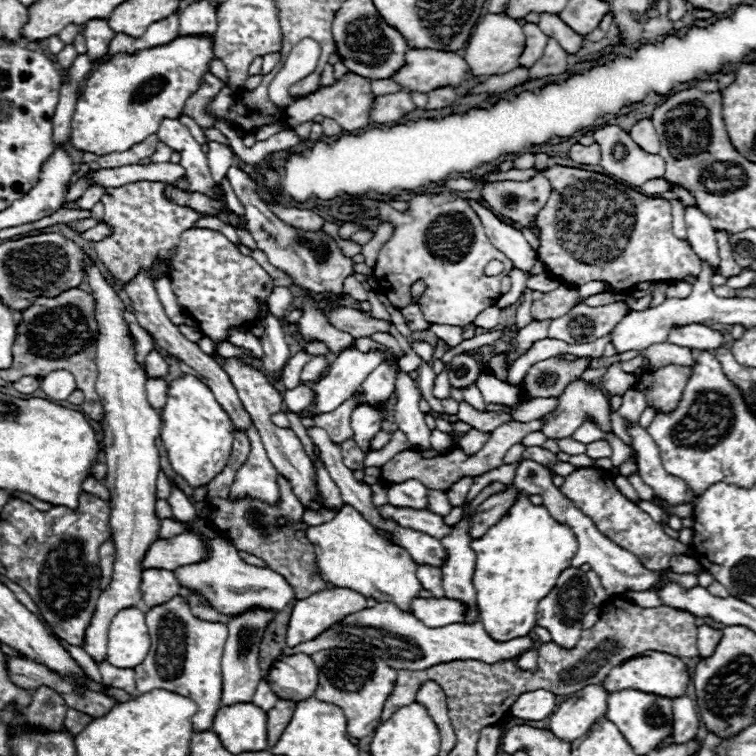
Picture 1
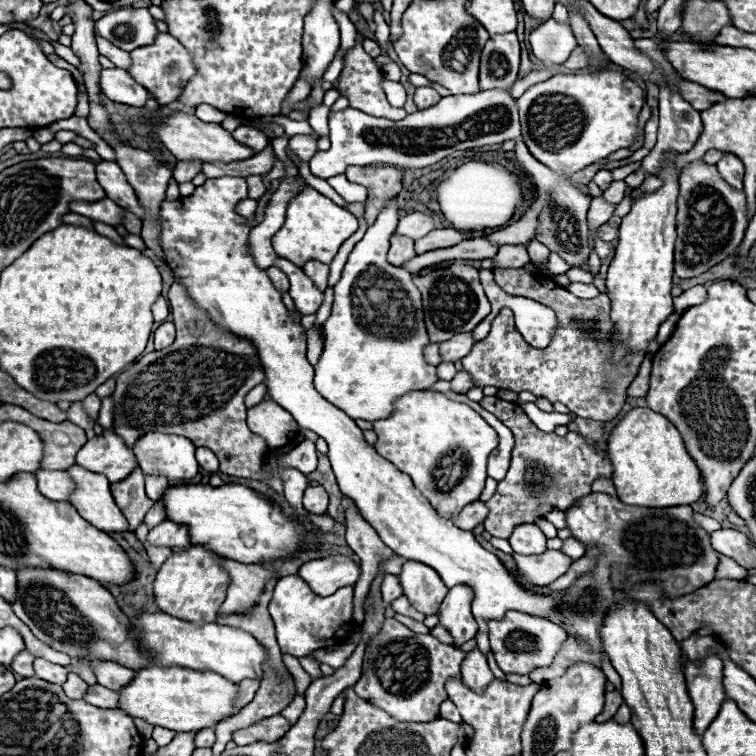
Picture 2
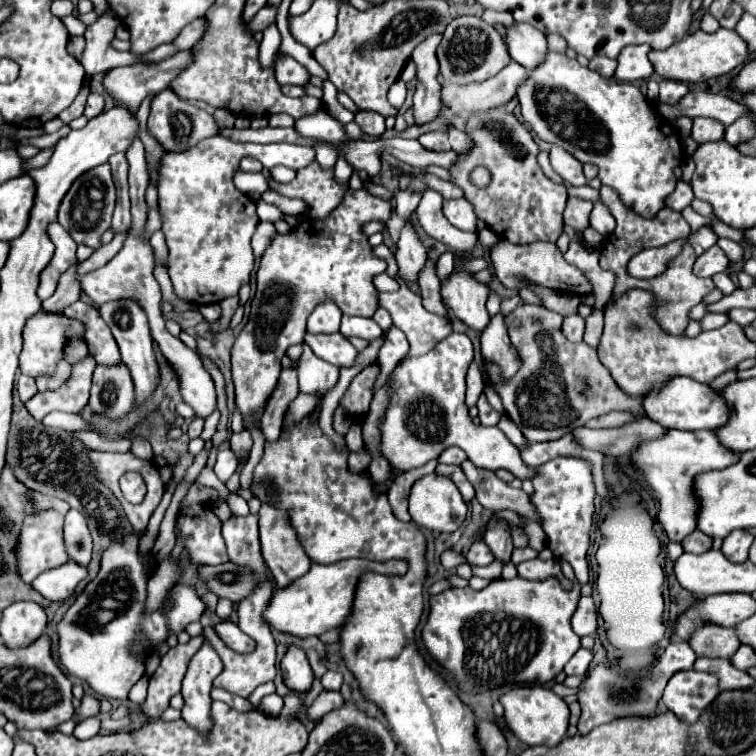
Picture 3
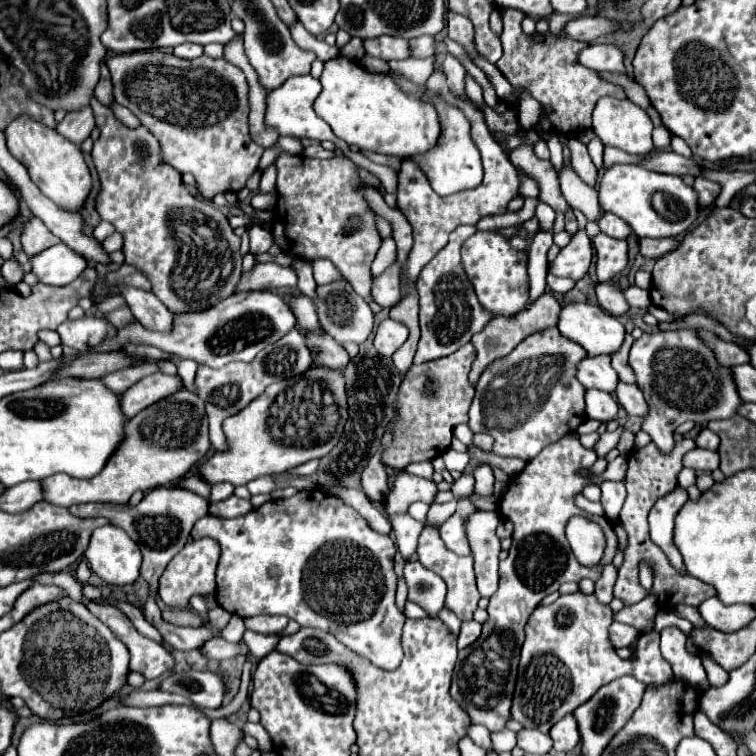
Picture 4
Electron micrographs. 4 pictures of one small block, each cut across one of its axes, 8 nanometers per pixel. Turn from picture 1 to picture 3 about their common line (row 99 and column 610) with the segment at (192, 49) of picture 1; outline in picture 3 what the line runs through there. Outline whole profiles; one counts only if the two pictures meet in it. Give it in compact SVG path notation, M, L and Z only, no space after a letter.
M548 52L544 64L532 70L524 86L520 86L518 98L522 116L532 130L544 142L564 148L580 162L594 162L600 170L600 182L614 188L624 206L642 218L656 218L656 214L666 206L666 198L676 188L674 168L680 166L684 148L676 128L656 114L652 102L648 102L636 86L628 82L616 82L614 78L602 78L598 72L580 66L578 60L570 60L566 54Z

